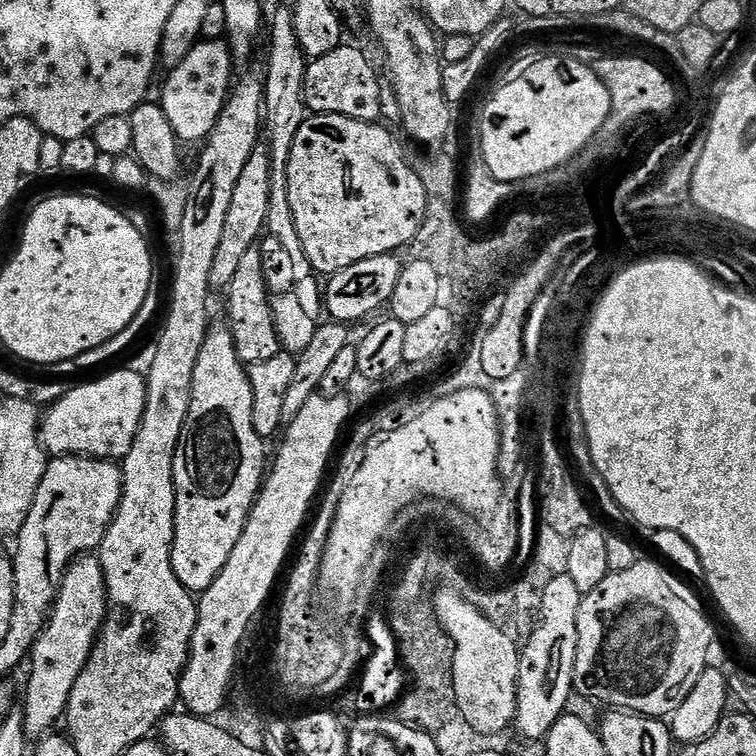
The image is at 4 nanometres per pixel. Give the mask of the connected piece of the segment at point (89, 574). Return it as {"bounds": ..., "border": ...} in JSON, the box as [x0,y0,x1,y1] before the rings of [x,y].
{"bounds":[22,555,108,738],"border":[[[85,555],[69,564],[60,583],[60,592],[48,614],[48,623],[32,648],[32,669],[28,672],[28,685],[24,688],[22,702],[25,733],[29,738],[49,735],[55,729],[52,727],[65,719],[70,690],[74,690],[74,682],[78,682],[78,674],[82,674],[90,658],[107,614],[108,591],[104,585],[104,571],[95,555]]]}

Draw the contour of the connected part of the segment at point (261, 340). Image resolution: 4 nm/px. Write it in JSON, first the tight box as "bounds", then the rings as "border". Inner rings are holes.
{"bounds":[226,247,282,366],"border":[[[259,247],[246,250],[238,270],[234,270],[234,278],[228,283],[226,295],[228,295],[226,324],[232,330],[232,338],[236,343],[236,353],[240,363],[247,366],[266,362],[266,358],[274,358],[274,354],[278,354],[282,349],[274,326],[272,311],[268,305],[268,287],[264,281],[264,267],[260,261]]]}

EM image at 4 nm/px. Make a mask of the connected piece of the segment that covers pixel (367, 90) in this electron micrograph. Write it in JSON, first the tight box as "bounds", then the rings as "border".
{"bounds":[304,47,381,124],"border":[[[338,47],[305,67],[304,106],[312,114],[345,116],[371,124],[381,119],[380,80],[371,62],[358,49]]]}

